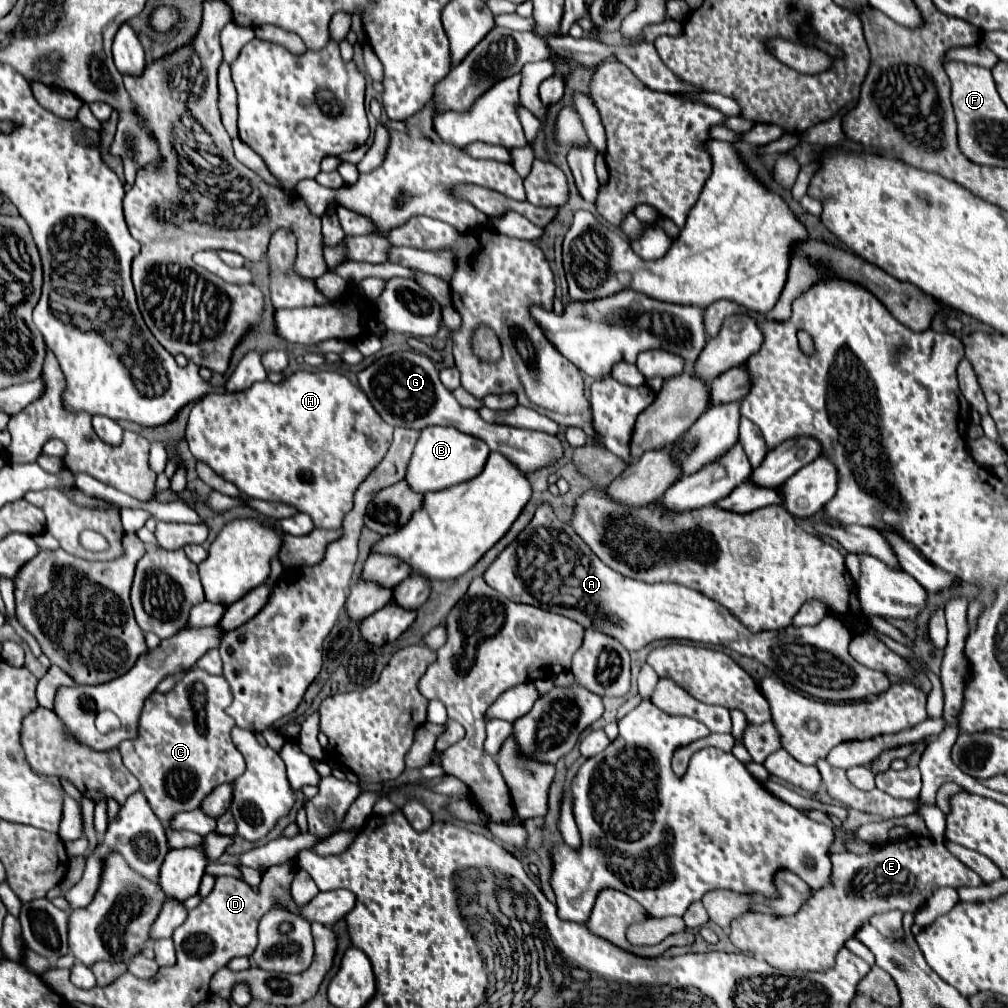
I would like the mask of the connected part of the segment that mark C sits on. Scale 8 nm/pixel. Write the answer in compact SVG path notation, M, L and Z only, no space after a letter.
M189 669L177 681L177 685L169 693L153 691L143 705L137 737L123 741L119 751L123 755L123 765L139 779L141 791L151 805L153 813L163 821L171 821L181 811L193 811L201 805L201 801L221 783L235 781L245 771L243 755L235 749L231 741L231 729L235 727L233 717L225 713L229 707L229 685L225 685L223 677L209 675L205 671Z

